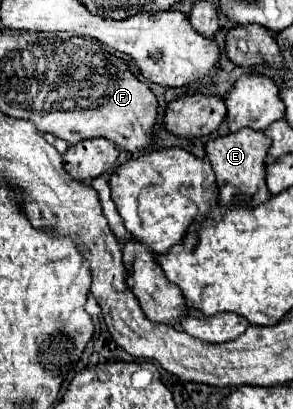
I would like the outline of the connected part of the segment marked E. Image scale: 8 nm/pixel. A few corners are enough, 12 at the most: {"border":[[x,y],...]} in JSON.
{"border":[[244,127],[206,143],[220,203],[270,197],[270,139]]}

